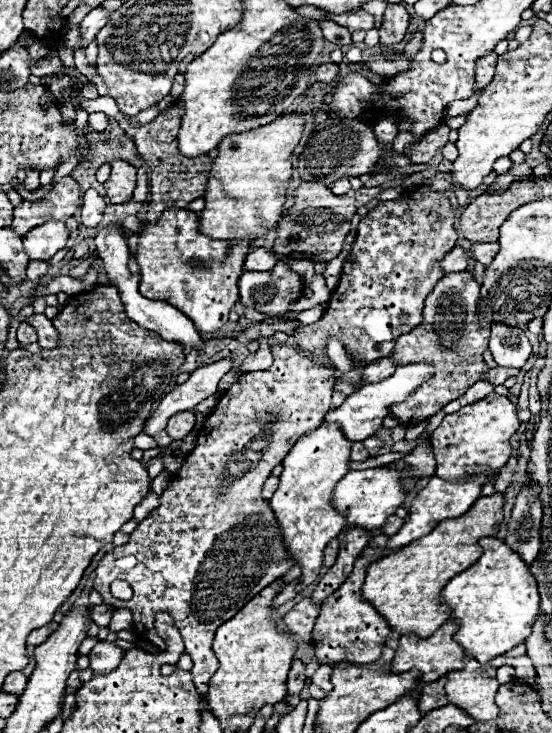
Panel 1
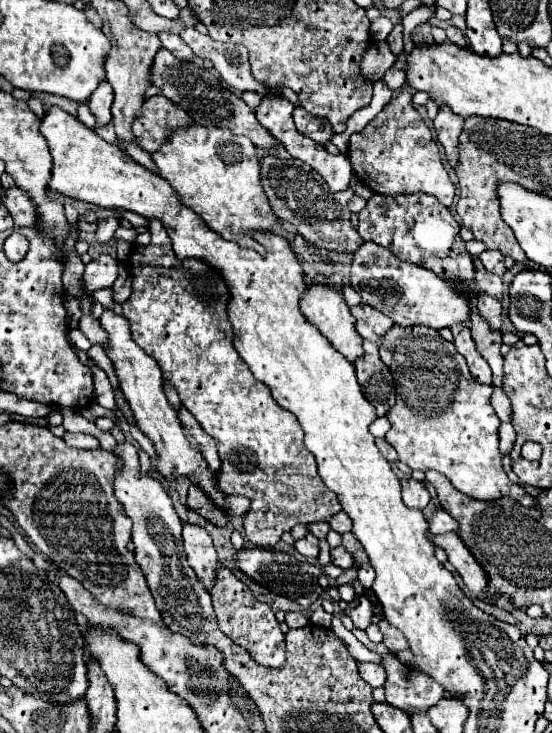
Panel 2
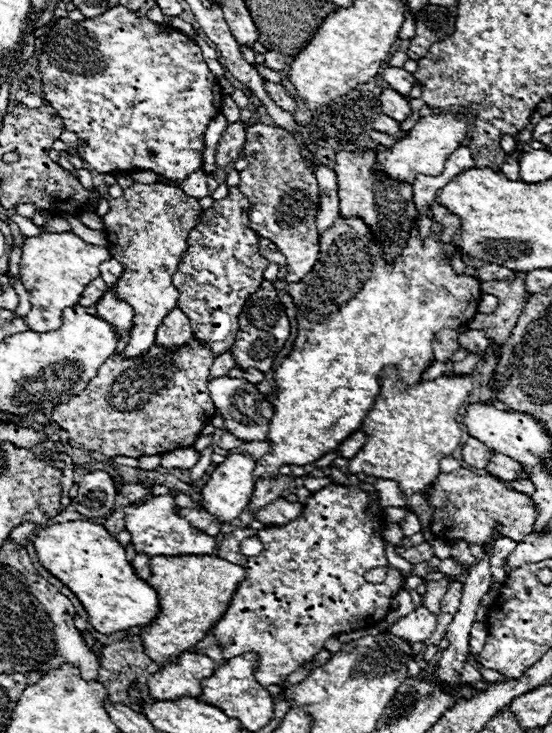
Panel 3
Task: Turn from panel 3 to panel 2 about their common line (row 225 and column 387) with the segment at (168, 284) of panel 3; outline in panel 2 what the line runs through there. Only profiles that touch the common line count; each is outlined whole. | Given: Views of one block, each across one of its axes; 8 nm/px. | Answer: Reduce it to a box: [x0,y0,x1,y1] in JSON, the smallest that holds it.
[348,92,456,206]

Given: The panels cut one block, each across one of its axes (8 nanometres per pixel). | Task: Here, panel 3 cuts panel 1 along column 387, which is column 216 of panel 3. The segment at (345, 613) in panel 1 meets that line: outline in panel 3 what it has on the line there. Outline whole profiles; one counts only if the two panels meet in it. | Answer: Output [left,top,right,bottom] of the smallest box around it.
[212,484,404,686]

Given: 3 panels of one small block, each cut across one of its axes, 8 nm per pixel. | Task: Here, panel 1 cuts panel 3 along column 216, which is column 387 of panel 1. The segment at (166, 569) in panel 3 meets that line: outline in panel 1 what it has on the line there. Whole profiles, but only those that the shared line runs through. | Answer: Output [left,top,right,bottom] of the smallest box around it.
[362,496,504,638]

